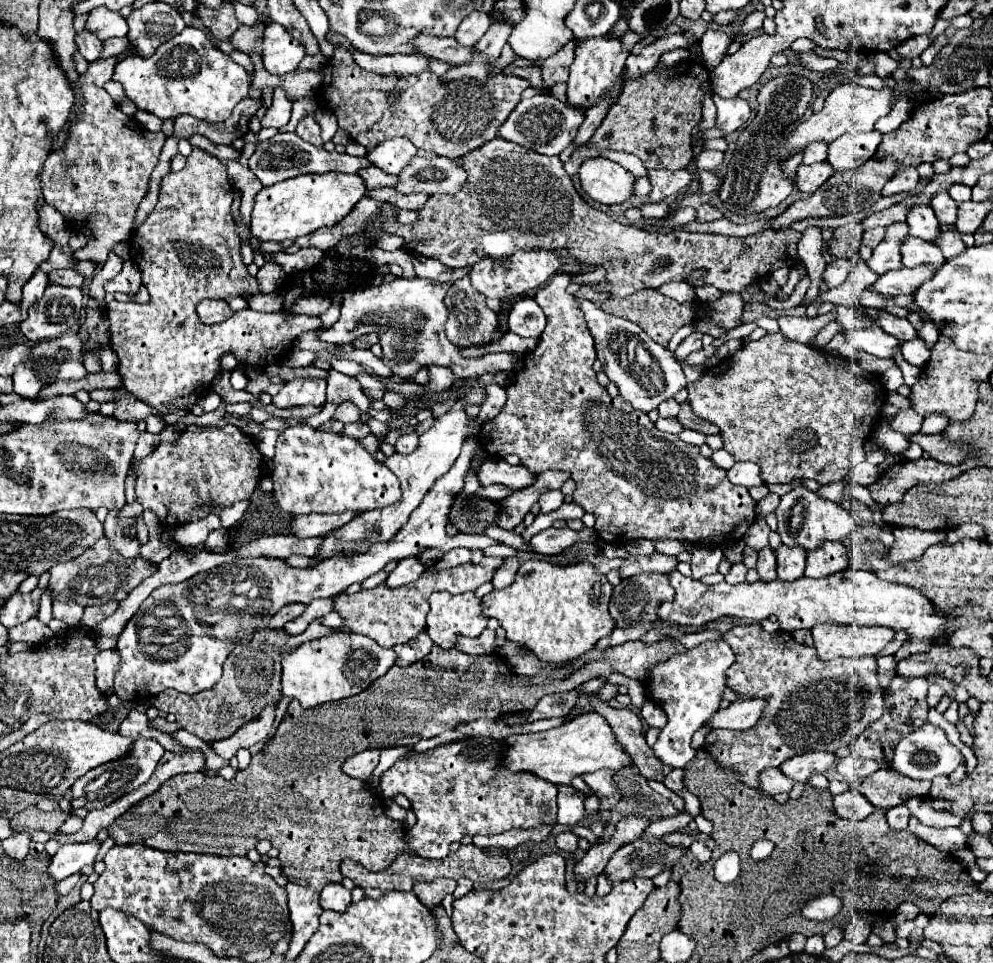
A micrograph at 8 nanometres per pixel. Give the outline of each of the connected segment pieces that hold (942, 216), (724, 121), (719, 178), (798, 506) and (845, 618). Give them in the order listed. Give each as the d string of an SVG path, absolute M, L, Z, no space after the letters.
M938 191L932 199L932 209L938 217L938 221L942 225L954 225L956 223L956 203L952 201L952 197L948 195L948 191Z
M718 95L712 97L718 109L718 119L716 119L716 127L730 135L732 131L736 131L748 117L750 117L750 107L744 99L734 97L734 99L722 99Z
M698 171L698 181L700 181L700 193L712 193L720 189L724 183L724 175L716 175L712 171Z
M796 487L794 491L786 493L780 499L780 505L776 509L778 519L778 535L784 545L788 547L802 547L804 551L812 551L822 547L826 541L842 541L856 529L856 521L852 519L850 511L834 501L820 499L816 493Z
M676 569L668 573L670 585L676 591L674 601L664 603L658 611L660 619L678 623L678 625L704 625L710 623L718 617L730 615L730 617L742 617L742 619L750 619L750 621L762 621L768 617L776 617L780 621L780 627L784 631L794 631L794 629L812 629L816 625L822 623L842 623L842 625L878 625L878 627L890 627L894 631L906 631L906 643L904 647L895 653L896 663L914 655L914 653L928 653L934 645L942 645L948 647L948 625L938 617L938 609L932 605L932 601L918 589L914 587L906 587L906 585L898 585L898 583L888 583L878 579L874 573L870 571L860 571L860 569L844 569L838 575L828 575L826 579L810 579L810 577L802 577L798 579L798 583L782 583L780 579L776 579L774 583L742 583L742 585L728 585L726 581L718 583L718 585L704 585L700 581L694 581L690 577L680 575Z

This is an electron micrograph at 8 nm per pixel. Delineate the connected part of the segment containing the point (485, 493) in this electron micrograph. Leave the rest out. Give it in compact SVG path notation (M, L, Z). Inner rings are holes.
M490 485L490 487L480 487L476 491L476 495L480 499L488 499L488 501L502 501L504 497L510 495L510 491L506 491L506 487L502 487L502 485Z

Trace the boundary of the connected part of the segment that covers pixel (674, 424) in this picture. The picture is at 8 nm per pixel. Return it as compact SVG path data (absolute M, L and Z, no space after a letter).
M658 419L656 421L656 427L660 431L664 431L664 433L674 433L674 435L678 435L678 433L684 431L684 427L676 419Z

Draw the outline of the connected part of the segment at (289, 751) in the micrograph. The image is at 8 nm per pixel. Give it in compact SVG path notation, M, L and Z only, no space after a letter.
M642 641L624 643L618 647L608 647L606 659L588 663L568 679L546 685L528 685L522 677L512 677L510 669L498 655L466 655L458 649L442 651L438 647L432 647L426 659L410 667L394 665L386 675L382 675L382 679L376 679L366 691L350 699L318 705L314 709L304 709L298 701L292 699L274 737L264 745L260 753L252 757L248 769L238 771L236 779L226 781L222 777L206 777L200 771L168 779L154 795L130 807L126 815L120 815L108 827L108 837L114 839L116 845L138 843L170 853L202 853L218 857L244 857L250 849L254 849L258 839L268 839L272 847L280 851L278 859L288 881L318 887L318 891L328 883L342 881L342 873L338 871L338 863L342 859L352 859L368 871L382 871L390 867L390 863L404 847L404 825L386 817L386 813L382 811L382 801L366 787L364 781L342 775L340 767L350 755L356 755L364 749L412 747L422 737L434 737L446 729L454 729L460 723L476 719L498 719L506 713L532 711L536 703L548 693L568 693L572 689L578 689L584 681L596 677L608 679L612 667L614 671L630 679L646 683L650 669L658 663L668 661L676 653L686 653L686 647L670 641L662 641L656 645L646 645Z

